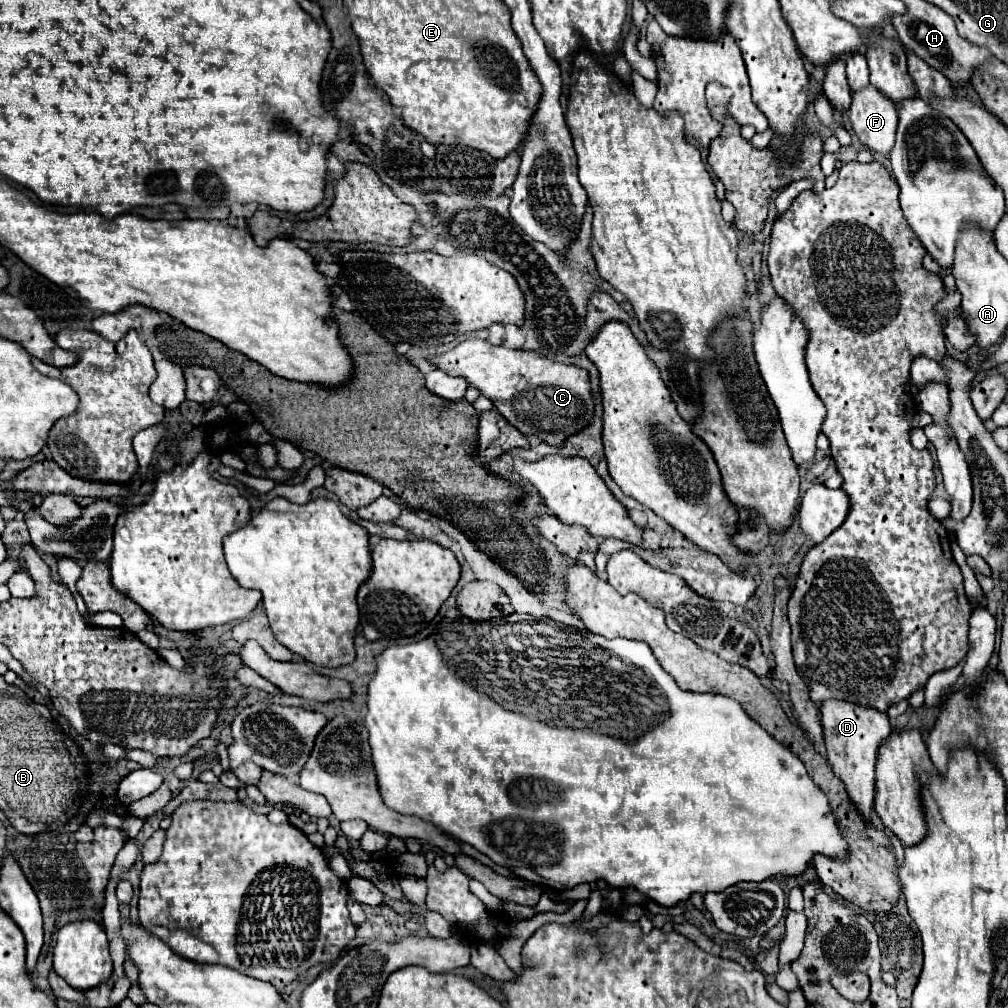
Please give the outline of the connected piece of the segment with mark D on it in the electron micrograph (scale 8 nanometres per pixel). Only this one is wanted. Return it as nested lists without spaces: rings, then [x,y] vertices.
[[[824,703],[822,709],[822,727],[824,727],[824,743],[828,751],[828,761],[834,769],[834,775],[844,781],[850,801],[862,815],[866,823],[870,823],[870,815],[874,811],[874,795],[876,795],[876,761],[878,749],[884,739],[892,733],[886,713],[870,711],[870,707],[854,707],[854,703]]]

